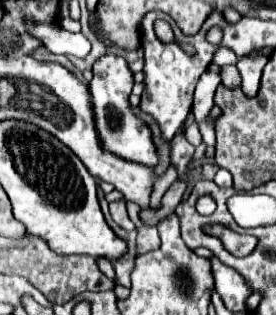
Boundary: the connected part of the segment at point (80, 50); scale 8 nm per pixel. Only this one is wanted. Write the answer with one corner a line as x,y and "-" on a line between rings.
30,24
28,28
36,38
42,40
44,48
48,48
52,54
84,58
90,52
90,42
82,34
72,34
58,24
46,24
46,26

